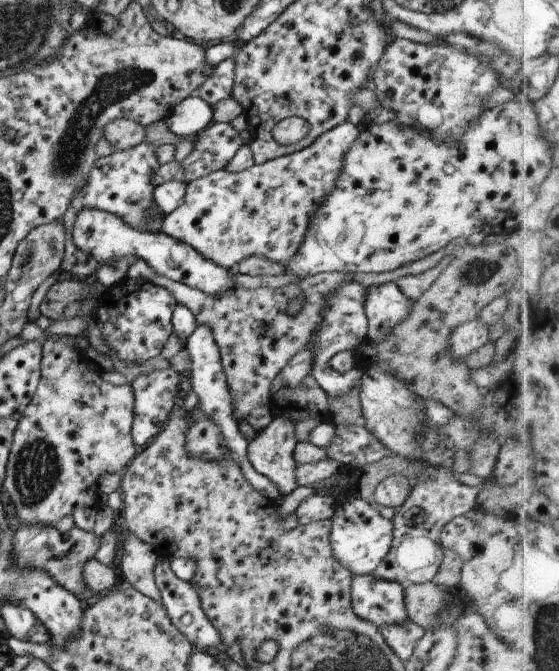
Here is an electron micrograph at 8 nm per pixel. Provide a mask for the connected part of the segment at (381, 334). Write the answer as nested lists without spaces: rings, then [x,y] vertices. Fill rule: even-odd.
[[[394,282],[366,286],[364,308],[367,318],[367,337],[382,342],[390,330],[408,319],[412,301],[406,298]]]

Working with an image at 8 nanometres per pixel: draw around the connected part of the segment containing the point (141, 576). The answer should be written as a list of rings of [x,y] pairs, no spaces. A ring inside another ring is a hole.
[[[121,531],[122,560],[120,566],[126,580],[138,592],[144,593],[154,602],[161,602],[160,590],[154,578],[154,566],[160,557],[155,546],[138,540],[132,532]]]

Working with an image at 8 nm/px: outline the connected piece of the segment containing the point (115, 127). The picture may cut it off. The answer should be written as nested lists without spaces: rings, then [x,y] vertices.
[[[116,118],[104,126],[102,137],[106,139],[116,151],[122,152],[138,146],[144,142],[146,130],[141,124],[132,119]]]

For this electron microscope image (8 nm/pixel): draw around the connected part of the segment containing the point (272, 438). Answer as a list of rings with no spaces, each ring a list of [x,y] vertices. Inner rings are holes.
[[[277,415],[266,428],[258,431],[247,446],[247,457],[256,472],[266,476],[276,488],[279,487],[280,495],[289,495],[296,490],[296,468],[297,462],[293,457],[294,446],[297,444],[296,422],[283,415]]]

